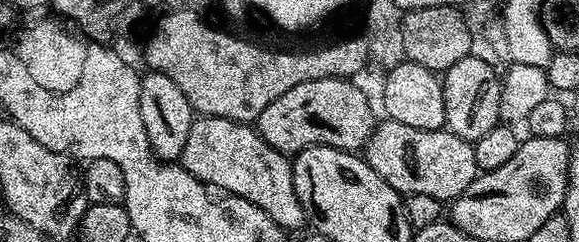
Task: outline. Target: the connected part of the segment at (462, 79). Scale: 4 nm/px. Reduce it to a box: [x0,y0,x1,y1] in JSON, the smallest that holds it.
[442,54,503,141]

